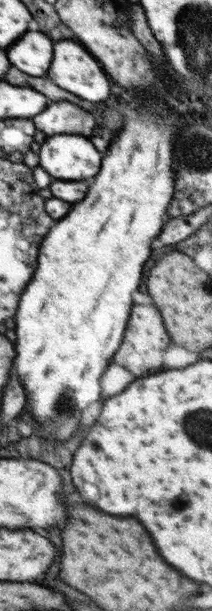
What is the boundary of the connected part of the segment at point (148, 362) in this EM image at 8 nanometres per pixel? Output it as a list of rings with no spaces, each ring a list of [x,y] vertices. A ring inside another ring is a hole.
[[[134,305],[131,311],[130,321],[124,332],[124,339],[120,344],[120,348],[114,355],[114,363],[122,365],[124,369],[128,369],[130,373],[134,373],[136,377],[162,367],[164,363],[164,351],[170,345],[170,337],[162,325],[162,317],[160,311],[154,305]]]

